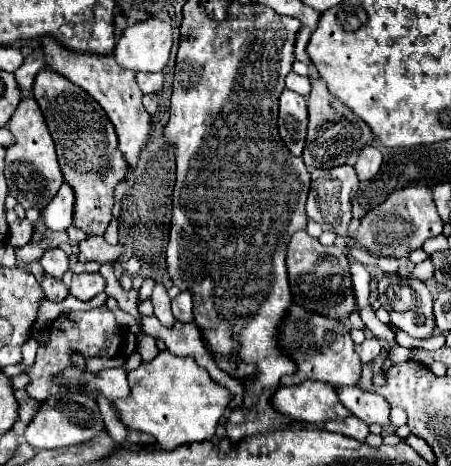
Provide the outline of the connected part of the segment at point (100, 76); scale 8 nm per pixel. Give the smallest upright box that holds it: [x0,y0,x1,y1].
[43,38,151,168]

